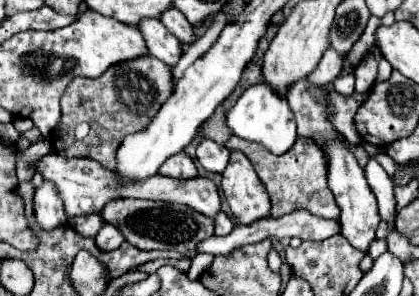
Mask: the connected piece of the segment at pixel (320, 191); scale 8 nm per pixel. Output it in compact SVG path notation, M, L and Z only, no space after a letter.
M229 137L225 141L225 147L229 151L241 151L251 165L255 167L261 183L265 185L269 199L271 199L271 215L283 217L295 209L307 209L313 215L319 217L339 217L339 209L337 203L333 199L333 193L327 187L327 157L325 151L307 137L297 137L293 149L289 149L289 153L285 155L273 155L267 149L261 149L261 145L251 143L251 141L243 141L237 137Z

